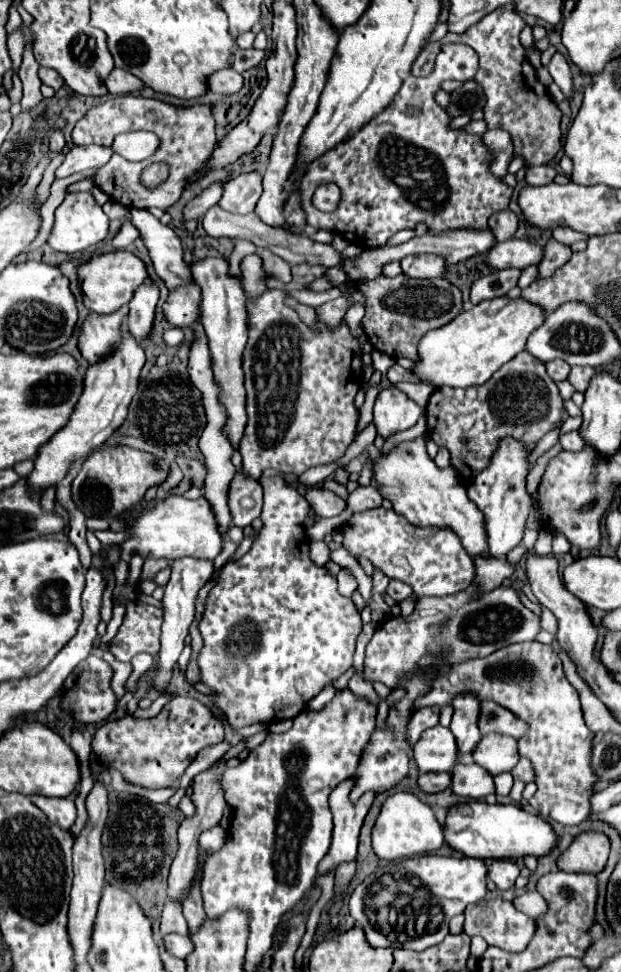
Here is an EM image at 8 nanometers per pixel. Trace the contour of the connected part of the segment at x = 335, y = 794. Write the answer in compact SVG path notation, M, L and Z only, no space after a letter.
M347 778L339 784L329 796L329 808L333 812L333 844L319 864L319 874L337 868L345 860L353 860L357 856L359 830L365 820L365 814L375 798L375 792L365 792L357 802L349 798L355 786L355 778Z

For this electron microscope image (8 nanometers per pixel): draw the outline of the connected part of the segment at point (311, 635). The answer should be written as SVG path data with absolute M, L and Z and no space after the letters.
M261 476L259 482L263 484L263 492L265 492L265 500L263 500L263 512L261 512L261 520L263 520L263 530L259 532L259 538L253 542L251 550L237 562L227 562L221 568L221 574L215 582L215 586L211 588L207 600L205 600L205 612L199 624L201 636L205 640L205 646L199 654L199 668L201 668L201 678L207 686L211 686L217 696L213 696L213 700L217 702L217 706L221 706L223 716L231 722L231 726L235 730L255 724L255 722L271 722L271 720L285 720L285 718L295 718L311 698L315 698L327 684L331 684L333 680L337 680L347 668L353 666L353 652L355 652L355 640L361 632L361 616L353 604L351 598L345 598L339 594L337 590L337 580L323 568L323 566L315 566L309 558L309 538L305 536L305 528L303 522L307 518L309 512L309 504L307 500L291 486L285 484L283 478L265 478Z

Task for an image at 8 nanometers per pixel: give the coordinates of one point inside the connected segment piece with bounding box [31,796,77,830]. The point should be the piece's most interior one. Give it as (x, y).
(61, 812)

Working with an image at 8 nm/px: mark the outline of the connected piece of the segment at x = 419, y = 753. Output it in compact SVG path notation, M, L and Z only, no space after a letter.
M433 726L425 730L413 750L421 772L451 772L455 766L455 736L449 728Z

